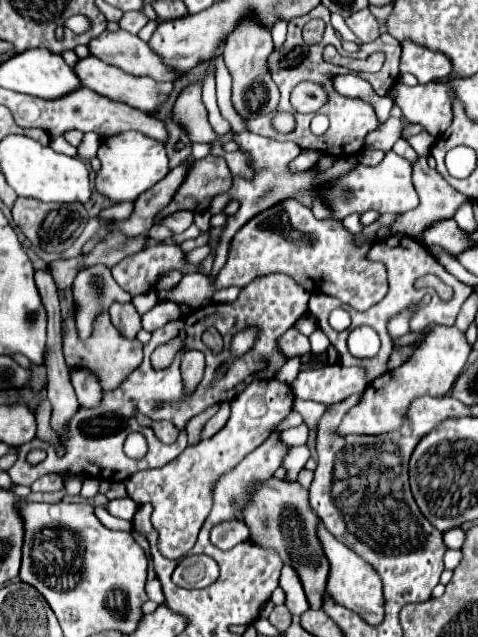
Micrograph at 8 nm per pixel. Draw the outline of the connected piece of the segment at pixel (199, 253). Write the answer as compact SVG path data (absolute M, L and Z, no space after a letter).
M209 246L195 248L195 250L191 250L191 252L187 252L187 254L185 254L185 262L189 262L189 264L197 264L197 262L201 262L209 252L211 252L211 248L209 248Z

